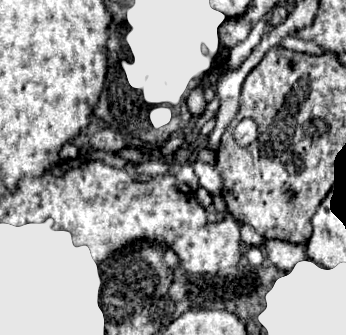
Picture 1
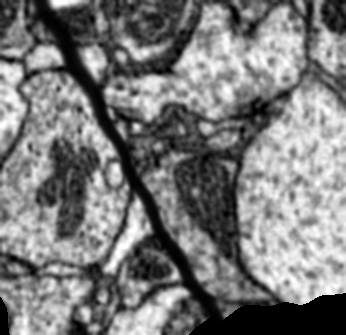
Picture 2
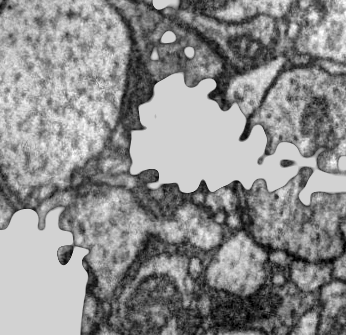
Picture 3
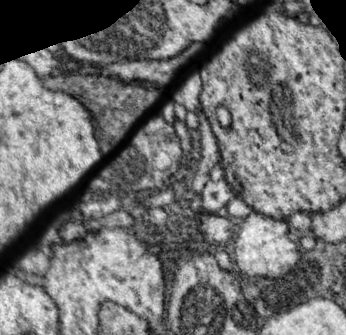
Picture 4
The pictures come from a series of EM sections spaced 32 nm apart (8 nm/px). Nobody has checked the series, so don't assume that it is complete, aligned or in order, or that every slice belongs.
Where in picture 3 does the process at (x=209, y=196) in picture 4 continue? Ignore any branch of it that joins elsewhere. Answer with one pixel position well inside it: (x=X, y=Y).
(x=219, y=199)

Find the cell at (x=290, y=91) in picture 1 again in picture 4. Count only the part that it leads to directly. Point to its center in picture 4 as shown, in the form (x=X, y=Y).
(x=283, y=85)

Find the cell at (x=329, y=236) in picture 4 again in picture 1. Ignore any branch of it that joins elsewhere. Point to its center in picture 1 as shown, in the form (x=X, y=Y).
(x=286, y=256)

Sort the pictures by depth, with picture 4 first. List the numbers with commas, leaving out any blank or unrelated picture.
4, 3, 2, 1

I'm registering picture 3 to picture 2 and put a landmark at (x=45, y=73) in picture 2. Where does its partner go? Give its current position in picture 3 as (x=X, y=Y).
(x=314, y=257)

